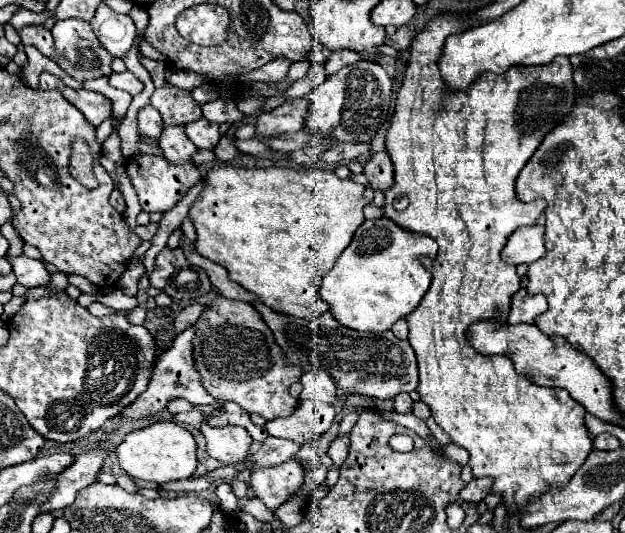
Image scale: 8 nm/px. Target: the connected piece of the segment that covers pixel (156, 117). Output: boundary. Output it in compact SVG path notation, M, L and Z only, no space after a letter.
M150 105L140 109L140 113L138 113L138 129L140 129L140 135L158 139L160 133L162 133L162 117L160 117L160 113L156 109L152 109Z

